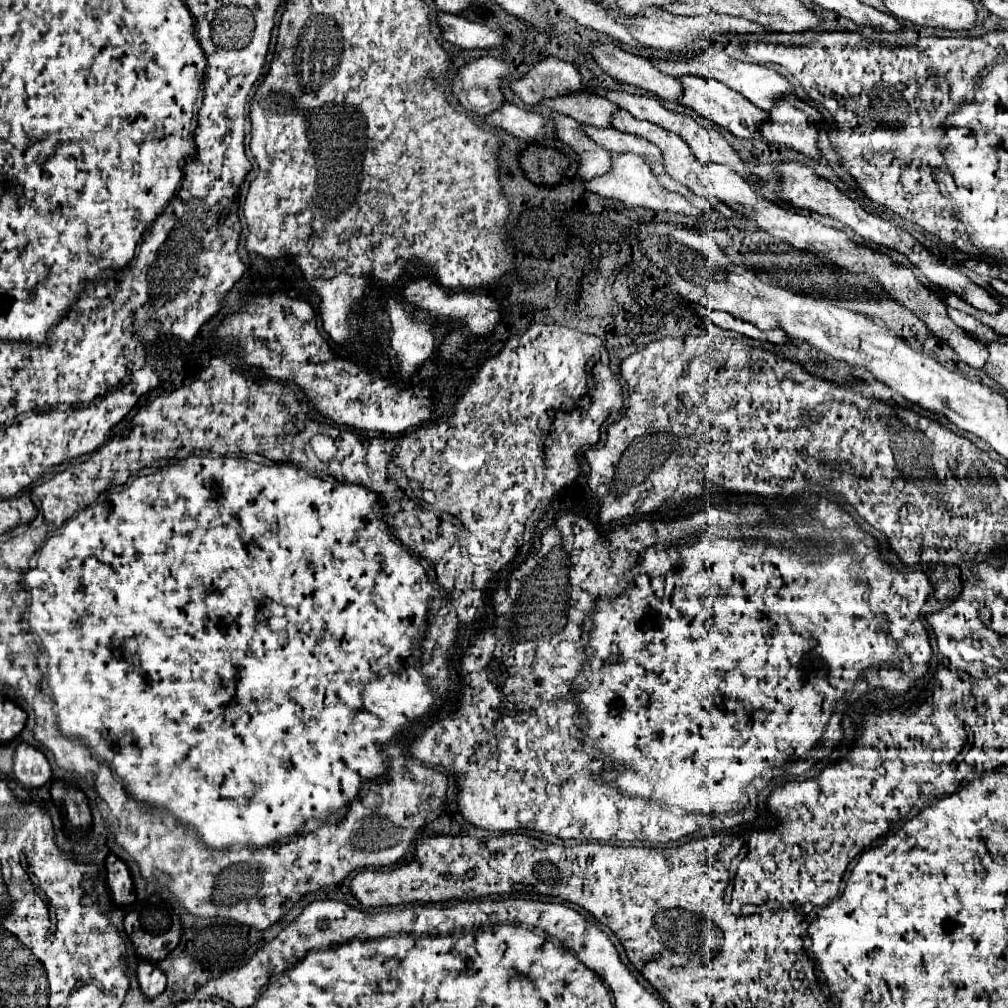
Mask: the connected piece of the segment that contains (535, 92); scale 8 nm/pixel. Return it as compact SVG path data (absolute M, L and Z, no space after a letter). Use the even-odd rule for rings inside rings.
M544 58L522 78L510 84L524 104L538 106L544 98L556 98L582 92L582 76L578 70L562 60Z

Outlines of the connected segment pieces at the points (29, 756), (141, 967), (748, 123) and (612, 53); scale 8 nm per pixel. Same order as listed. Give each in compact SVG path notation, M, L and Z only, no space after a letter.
M20 744L14 754L14 780L26 788L40 788L50 780L50 764L40 750Z
M140 962L136 968L136 978L138 978L140 990L146 998L156 998L166 988L164 972L152 962Z
M680 78L680 82L684 86L682 104L696 110L702 116L706 116L720 128L730 130L736 138L758 138L762 134L762 124L766 124L770 120L768 112L750 104L746 98L742 98L742 94L730 90L722 82L716 82L710 78Z
M596 44L592 56L598 62L598 66L612 78L642 88L650 94L656 94L668 102L670 102L670 90L680 84L678 80L670 80L670 76L664 76L660 70L656 70L650 64L650 60L626 54L614 44Z

